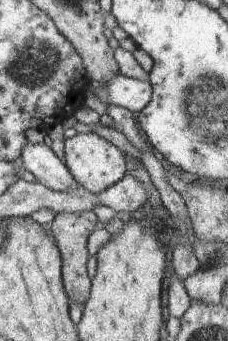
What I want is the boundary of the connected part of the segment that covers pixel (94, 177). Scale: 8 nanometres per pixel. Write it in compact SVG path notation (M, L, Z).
M77 133L64 144L64 164L68 166L74 179L92 193L103 192L119 182L126 174L125 153L97 133Z

